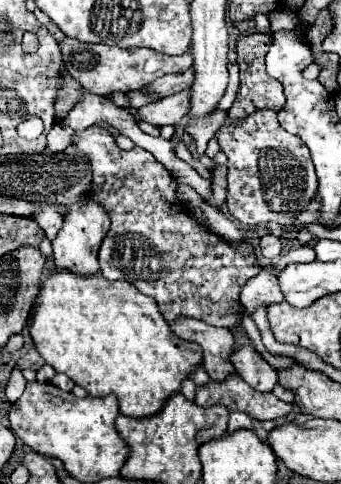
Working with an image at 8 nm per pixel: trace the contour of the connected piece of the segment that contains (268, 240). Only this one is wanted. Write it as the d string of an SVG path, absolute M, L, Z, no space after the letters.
M271 234L263 236L259 246L261 246L261 252L265 258L275 258L281 254L281 240L277 236L271 236Z

